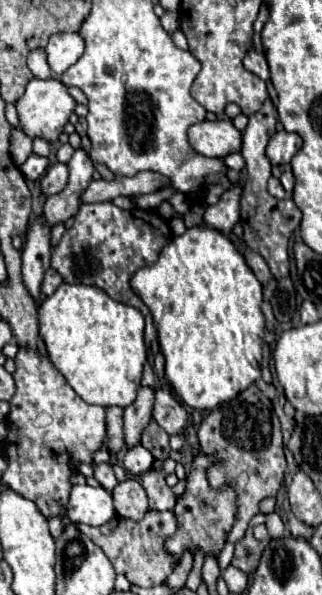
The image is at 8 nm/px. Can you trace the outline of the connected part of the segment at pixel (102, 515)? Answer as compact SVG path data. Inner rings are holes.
M74 485L68 499L68 517L72 523L100 527L114 517L112 495L102 487Z

